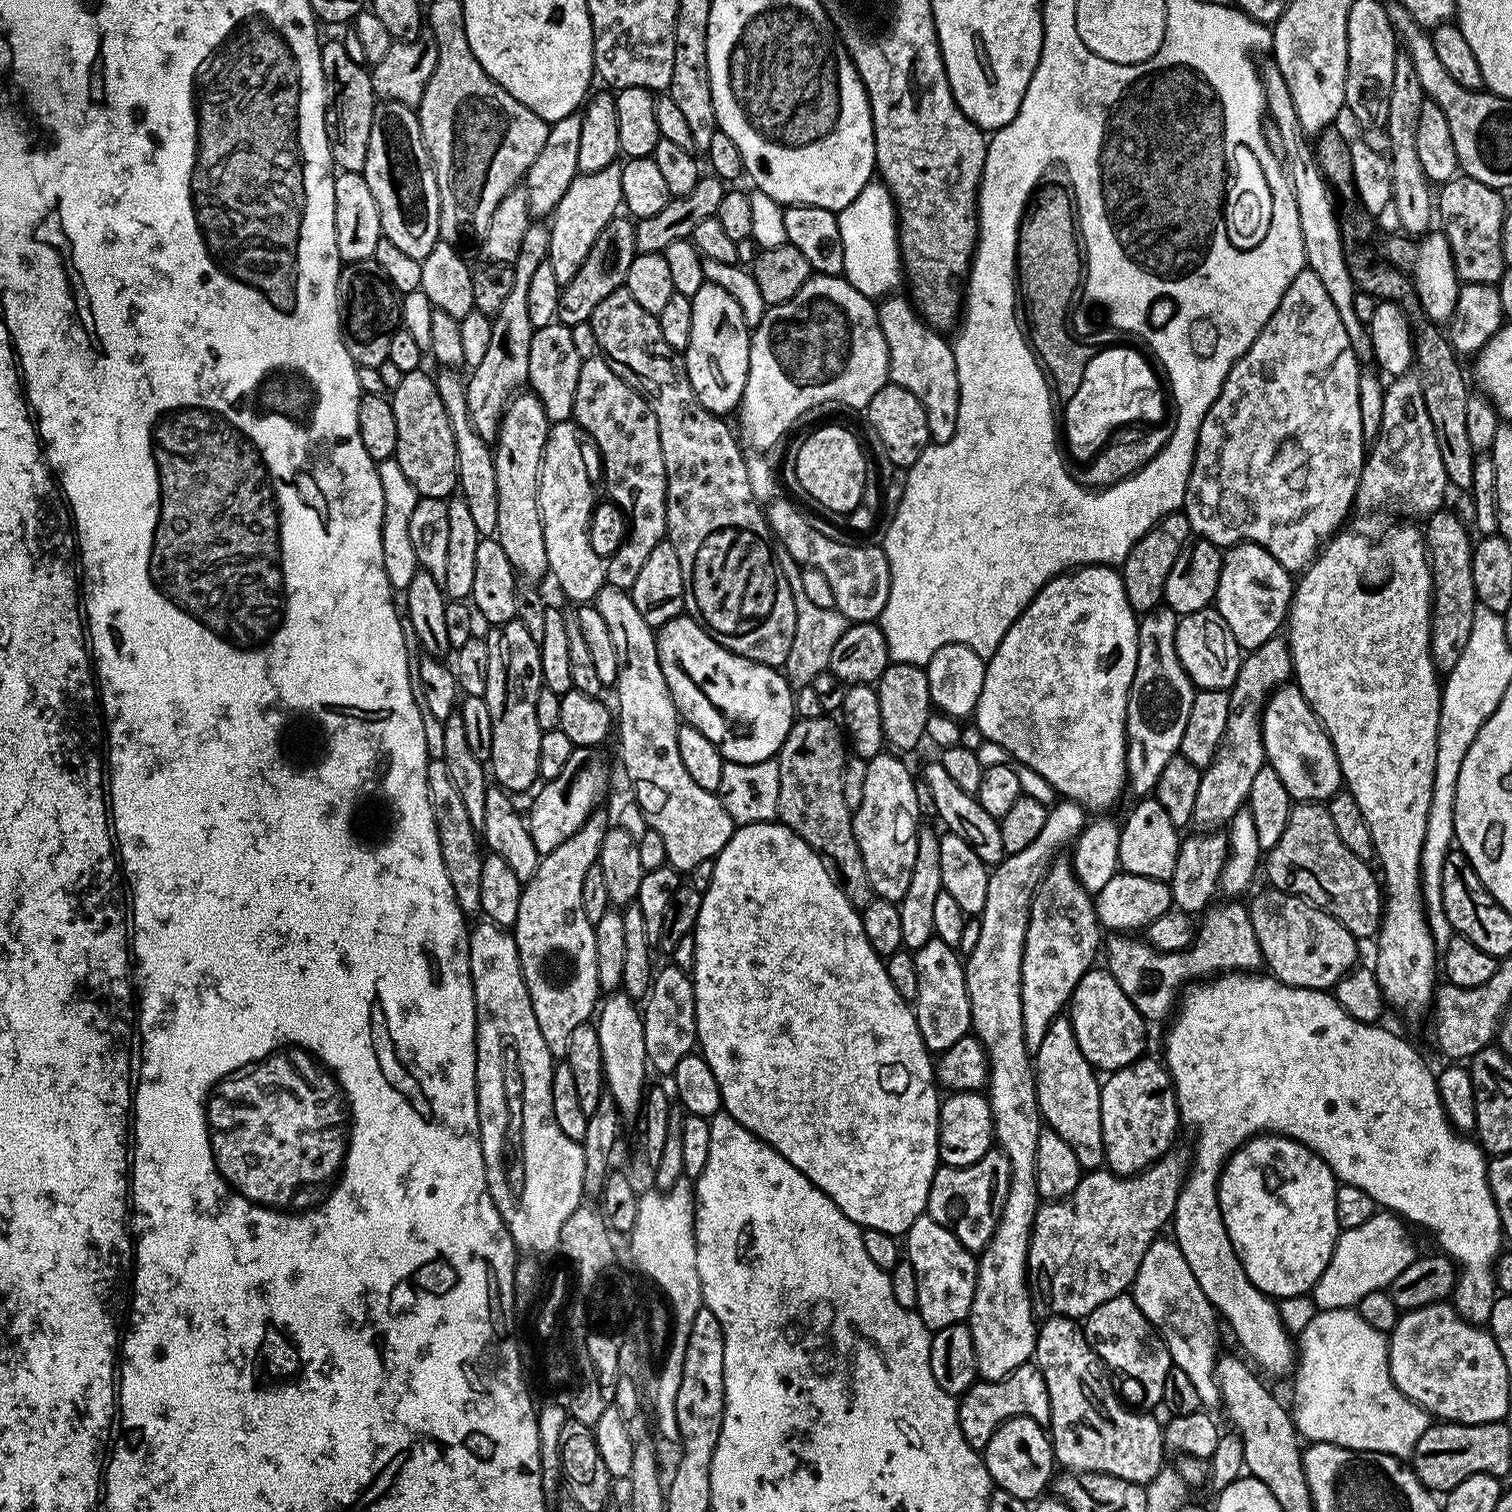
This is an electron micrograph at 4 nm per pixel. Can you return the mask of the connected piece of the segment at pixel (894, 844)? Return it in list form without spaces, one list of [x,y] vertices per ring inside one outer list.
[[[881,754],[868,761],[866,786],[862,789],[862,802],[852,814],[852,829],[873,893],[879,899],[898,902],[910,886],[910,874],[914,874],[918,816],[914,811],[916,780],[900,761],[903,759],[891,755]]]

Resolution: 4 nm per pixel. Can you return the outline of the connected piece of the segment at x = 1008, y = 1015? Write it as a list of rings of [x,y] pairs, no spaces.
[[[1061,799],[1059,802],[1051,805],[1048,808],[1048,817],[1046,818],[1046,826],[1042,826],[1042,830],[1038,834],[1038,838],[1034,838],[1034,842],[1030,842],[1030,846],[1026,846],[1026,850],[1018,850],[1017,852],[1009,852],[999,864],[995,865],[989,871],[988,885],[986,886],[986,906],[980,911],[979,919],[981,922],[981,934],[978,937],[978,942],[975,943],[973,952],[966,956],[966,963],[964,966],[964,977],[966,978],[966,990],[970,998],[970,1014],[972,1015],[971,1031],[982,1042],[982,1046],[988,1055],[988,1083],[986,1085],[986,1095],[988,1098],[988,1105],[992,1111],[992,1131],[994,1133],[995,1143],[998,1145],[999,1151],[1006,1154],[1006,1158],[1010,1162],[1010,1186],[1006,1194],[1006,1202],[1004,1209],[1000,1215],[998,1226],[994,1230],[994,1234],[990,1238],[990,1242],[984,1247],[984,1251],[979,1253],[978,1263],[976,1266],[976,1289],[974,1290],[974,1302],[968,1311],[968,1319],[966,1321],[970,1334],[974,1338],[974,1354],[976,1355],[976,1371],[983,1379],[986,1380],[1001,1380],[1003,1376],[1009,1376],[1014,1370],[1018,1370],[1018,1366],[1029,1363],[1033,1359],[1036,1351],[1036,1333],[1038,1331],[1038,1320],[1032,1317],[1032,1308],[1034,1309],[1034,1300],[1030,1295],[1028,1286],[1028,1247],[1030,1246],[1030,1238],[1032,1237],[1032,1223],[1036,1217],[1036,1209],[1038,1207],[1038,1197],[1036,1195],[1036,1151],[1038,1150],[1038,1134],[1042,1127],[1042,1117],[1040,1114],[1040,1107],[1036,1101],[1036,1078],[1034,1075],[1034,1064],[1030,1059],[1030,1053],[1026,1042],[1024,1041],[1024,1019],[1022,1018],[1022,958],[1024,957],[1024,943],[1026,942],[1026,930],[1028,929],[1028,919],[1030,918],[1030,910],[1032,909],[1032,899],[1039,888],[1042,878],[1048,872],[1048,867],[1052,865],[1053,860],[1061,855],[1060,848],[1067,849],[1069,845],[1075,841],[1076,837],[1084,831],[1086,827],[1086,809],[1078,802],[1073,800]]]

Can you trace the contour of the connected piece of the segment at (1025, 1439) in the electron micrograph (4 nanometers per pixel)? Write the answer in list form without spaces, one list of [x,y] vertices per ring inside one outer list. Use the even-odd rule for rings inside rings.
[[[1015,1416],[1001,1424],[982,1450],[982,1455],[993,1485],[1014,1494],[1014,1498],[1032,1502],[1043,1497],[1054,1476],[1054,1457],[1049,1433],[1045,1425],[1034,1422],[1028,1416]]]

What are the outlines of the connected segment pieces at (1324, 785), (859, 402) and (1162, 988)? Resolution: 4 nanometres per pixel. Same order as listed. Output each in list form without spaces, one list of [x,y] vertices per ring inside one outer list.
[[[1296,683],[1284,684],[1268,697],[1264,706],[1264,715],[1260,718],[1260,729],[1264,739],[1265,761],[1271,768],[1278,770],[1278,778],[1282,778],[1282,786],[1286,786],[1286,790],[1292,796],[1293,801],[1327,802],[1332,795],[1341,791],[1342,777],[1334,746],[1328,735],[1325,734],[1314,710],[1304,700],[1302,690]]]
[[[813,274],[802,286],[802,290],[798,290],[798,294],[794,294],[794,298],[790,298],[781,304],[765,307],[762,322],[758,322],[758,326],[751,329],[750,332],[752,338],[750,342],[750,370],[746,378],[746,390],[742,394],[738,409],[738,417],[740,416],[739,439],[749,449],[752,447],[751,451],[753,453],[767,453],[767,448],[774,447],[791,430],[792,423],[799,416],[804,416],[807,412],[812,412],[815,408],[822,407],[823,404],[845,404],[848,408],[867,409],[870,398],[874,398],[874,394],[878,394],[878,390],[882,390],[882,386],[889,383],[888,347],[886,346],[886,338],[882,338],[882,326],[876,317],[876,310],[877,305],[869,297],[863,296],[858,290],[854,290],[852,283],[849,280],[845,280],[843,275],[822,276],[819,274]]]
[[[1240,902],[1224,903],[1228,904],[1222,905],[1221,908],[1212,906],[1207,909],[1208,921],[1199,925],[1198,939],[1193,943],[1190,950],[1183,952],[1157,952],[1155,950],[1140,952],[1140,944],[1135,940],[1137,938],[1135,935],[1112,934],[1107,937],[1108,964],[1106,963],[1106,971],[1112,975],[1114,982],[1118,982],[1118,986],[1122,986],[1122,994],[1126,994],[1126,998],[1130,998],[1130,1002],[1134,1002],[1134,1006],[1144,1015],[1145,1021],[1152,1022],[1152,1020],[1164,1019],[1167,1021],[1177,1007],[1178,997],[1181,995],[1182,989],[1193,982],[1200,982],[1205,978],[1230,972],[1248,974],[1259,969],[1256,967],[1261,967],[1262,957],[1258,938],[1254,938],[1251,911],[1245,905],[1243,908]]]

